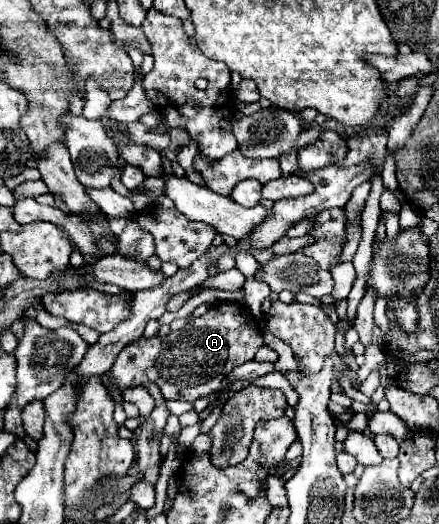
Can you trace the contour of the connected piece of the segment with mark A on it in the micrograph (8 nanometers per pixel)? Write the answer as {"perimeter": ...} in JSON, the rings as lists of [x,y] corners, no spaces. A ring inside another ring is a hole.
{"perimeter":[[[220,301],[210,305],[202,317],[196,317],[182,331],[170,331],[164,337],[140,337],[128,343],[112,365],[116,385],[124,389],[152,381],[160,387],[164,399],[180,399],[190,403],[216,393],[222,379],[234,367],[252,361],[258,347],[264,345],[262,333],[256,329],[248,313],[250,309],[240,301]]]}

